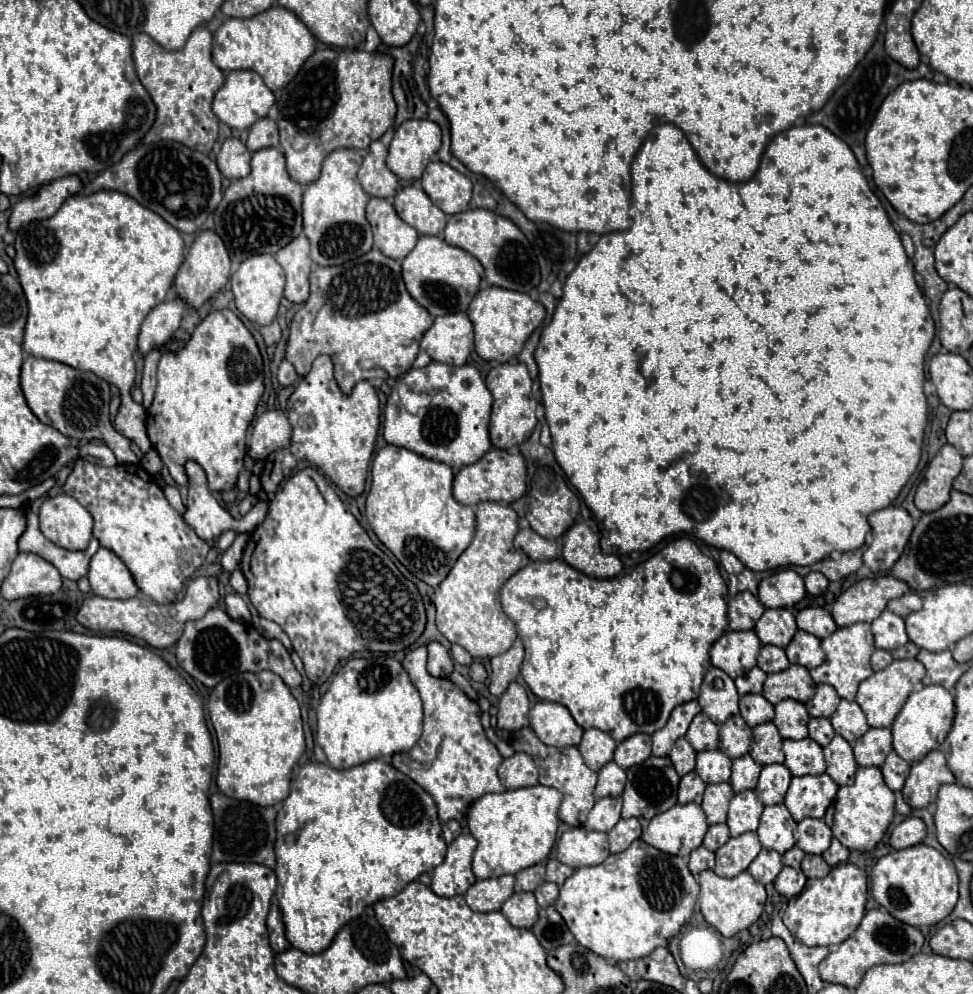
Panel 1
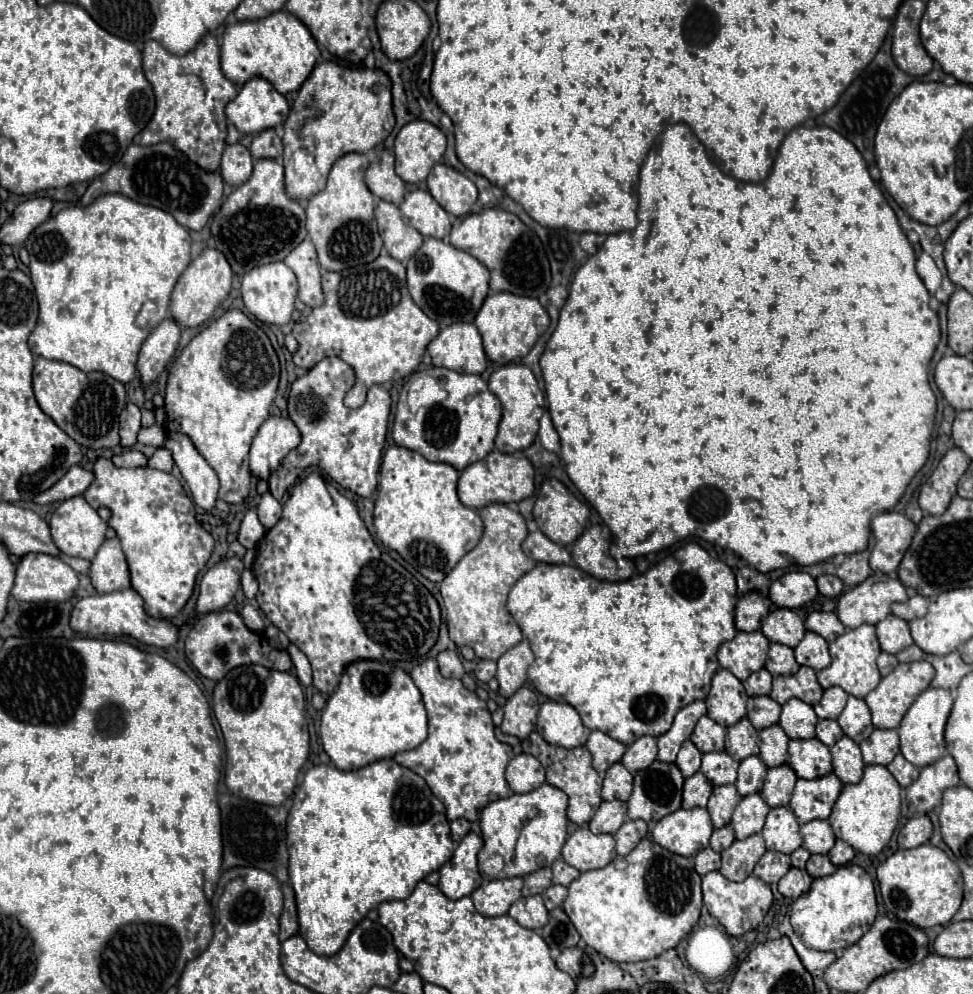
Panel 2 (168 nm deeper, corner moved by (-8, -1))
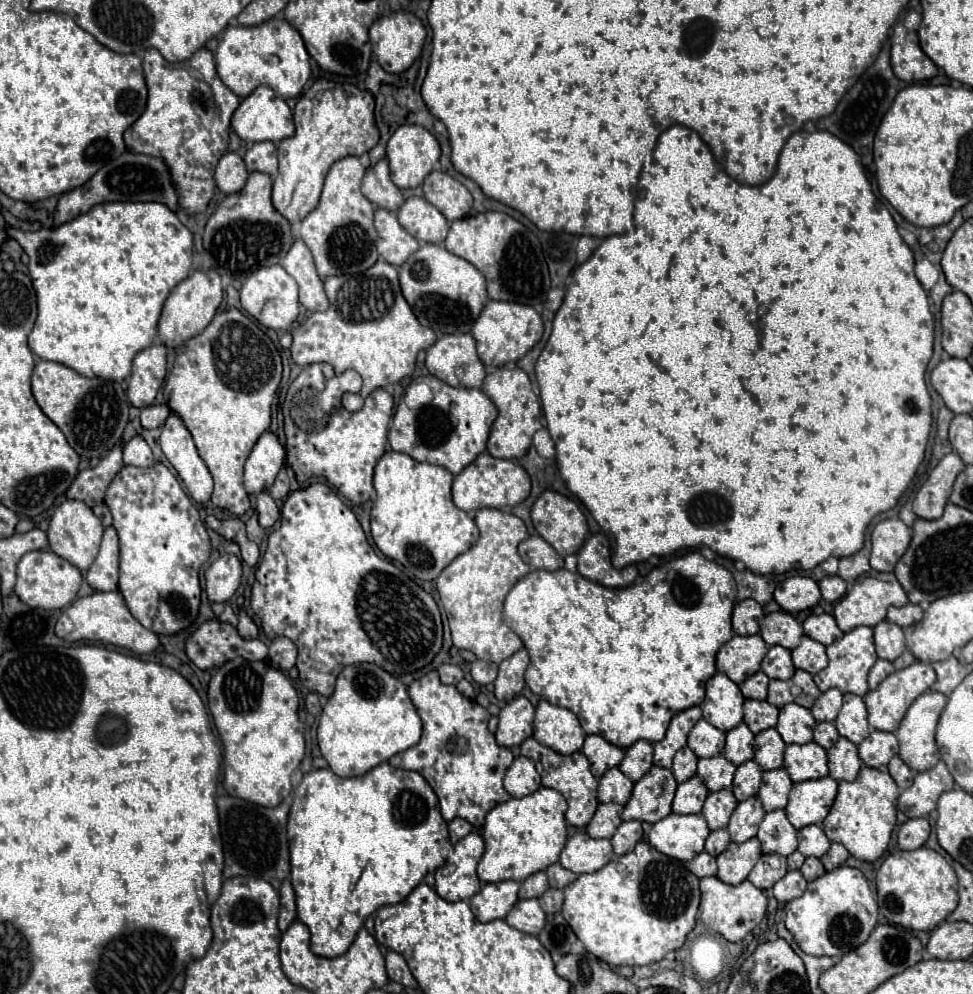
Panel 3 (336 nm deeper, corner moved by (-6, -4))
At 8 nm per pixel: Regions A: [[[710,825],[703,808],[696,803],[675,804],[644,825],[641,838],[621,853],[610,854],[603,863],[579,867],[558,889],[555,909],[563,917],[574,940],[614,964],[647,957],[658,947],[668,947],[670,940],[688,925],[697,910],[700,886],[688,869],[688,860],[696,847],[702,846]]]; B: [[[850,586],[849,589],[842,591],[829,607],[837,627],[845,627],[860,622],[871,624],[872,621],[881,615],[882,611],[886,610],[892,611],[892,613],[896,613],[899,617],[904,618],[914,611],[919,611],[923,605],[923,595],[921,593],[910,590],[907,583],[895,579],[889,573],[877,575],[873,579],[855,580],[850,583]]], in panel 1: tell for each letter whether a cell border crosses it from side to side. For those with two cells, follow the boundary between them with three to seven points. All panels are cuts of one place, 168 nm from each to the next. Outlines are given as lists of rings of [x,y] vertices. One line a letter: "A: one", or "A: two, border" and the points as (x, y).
A: two, border (640, 838), (660, 850), (682, 856), (686, 859)
B: two, border (910, 591), (892, 598), (886, 604), (886, 609)

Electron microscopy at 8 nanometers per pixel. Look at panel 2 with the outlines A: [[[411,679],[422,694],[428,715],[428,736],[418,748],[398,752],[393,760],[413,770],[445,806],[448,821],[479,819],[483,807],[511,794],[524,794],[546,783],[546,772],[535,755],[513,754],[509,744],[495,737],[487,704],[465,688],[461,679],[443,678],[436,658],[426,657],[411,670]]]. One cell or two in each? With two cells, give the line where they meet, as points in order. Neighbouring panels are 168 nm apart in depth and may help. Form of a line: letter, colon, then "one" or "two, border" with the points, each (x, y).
A: two, border (514, 755), (507, 762), (504, 774), (506, 782), (514, 792)

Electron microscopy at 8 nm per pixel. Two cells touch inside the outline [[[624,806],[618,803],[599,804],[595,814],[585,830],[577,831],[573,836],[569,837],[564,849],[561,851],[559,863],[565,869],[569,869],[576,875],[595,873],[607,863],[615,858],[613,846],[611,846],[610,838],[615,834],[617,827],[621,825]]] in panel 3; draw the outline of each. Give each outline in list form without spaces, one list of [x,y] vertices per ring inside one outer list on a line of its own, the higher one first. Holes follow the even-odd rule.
[[[618,803],[599,804],[585,831],[593,839],[610,839],[621,825],[624,806]]]
[[[583,830],[568,838],[561,851],[559,863],[578,876],[595,873],[614,858],[610,839],[593,839]]]

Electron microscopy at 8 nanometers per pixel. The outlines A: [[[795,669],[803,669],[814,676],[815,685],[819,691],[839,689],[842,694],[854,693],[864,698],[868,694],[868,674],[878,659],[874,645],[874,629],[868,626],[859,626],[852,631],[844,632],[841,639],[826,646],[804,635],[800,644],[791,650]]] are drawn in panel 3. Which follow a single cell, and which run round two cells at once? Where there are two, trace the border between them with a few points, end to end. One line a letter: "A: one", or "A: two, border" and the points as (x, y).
A: two, border (826, 646), (827, 663), (813, 675)

